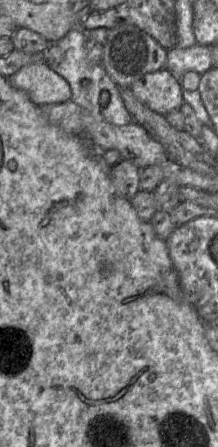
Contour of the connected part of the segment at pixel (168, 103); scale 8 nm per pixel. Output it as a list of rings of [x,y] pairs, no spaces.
[[[166,68],[143,75],[130,87],[140,102],[164,116],[184,103],[182,88],[181,78]]]

